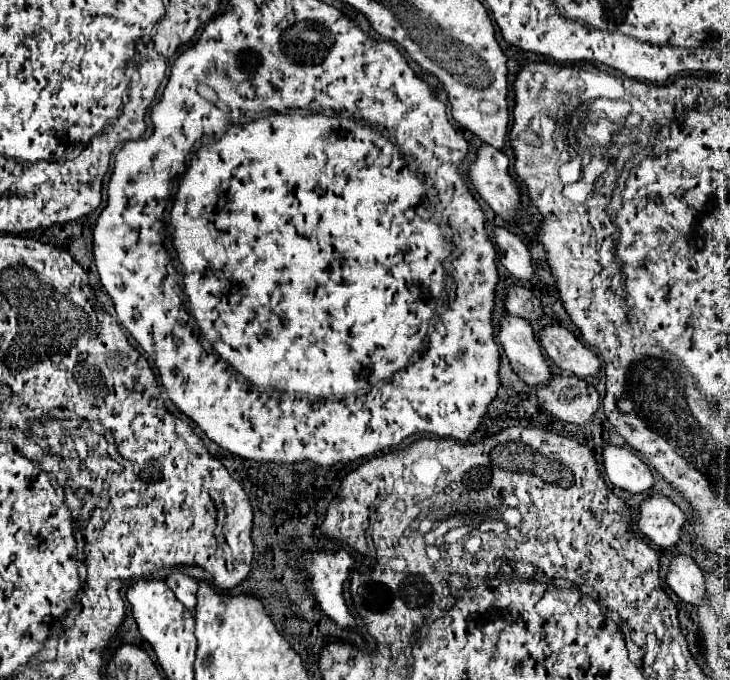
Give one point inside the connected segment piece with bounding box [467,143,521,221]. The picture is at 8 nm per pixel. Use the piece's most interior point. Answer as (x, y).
(488, 173)

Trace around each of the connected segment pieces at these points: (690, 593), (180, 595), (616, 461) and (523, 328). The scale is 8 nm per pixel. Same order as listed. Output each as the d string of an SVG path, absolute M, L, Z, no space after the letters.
M675 549L669 553L671 553L671 563L667 571L667 585L683 601L691 605L701 605L705 599L705 583L703 583L703 573L697 567L695 559Z
M179 571L171 573L165 581L167 581L169 589L175 593L175 597L193 613L197 607L197 587L199 587L197 581Z
M603 445L601 457L609 481L631 493L647 493L653 487L649 467L629 449L619 445Z
M505 313L499 323L497 341L509 357L513 371L527 385L537 387L551 377L547 361L543 359L541 347L535 339L535 333L525 319Z

